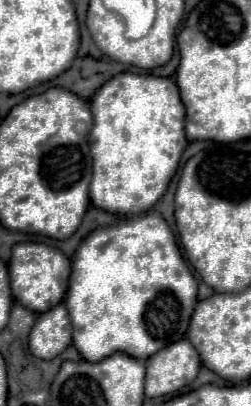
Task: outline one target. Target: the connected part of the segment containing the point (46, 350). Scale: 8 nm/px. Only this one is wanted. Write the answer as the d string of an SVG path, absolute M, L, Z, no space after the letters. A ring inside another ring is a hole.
M63 303L37 315L29 335L29 351L39 359L57 357L71 343L69 315Z

